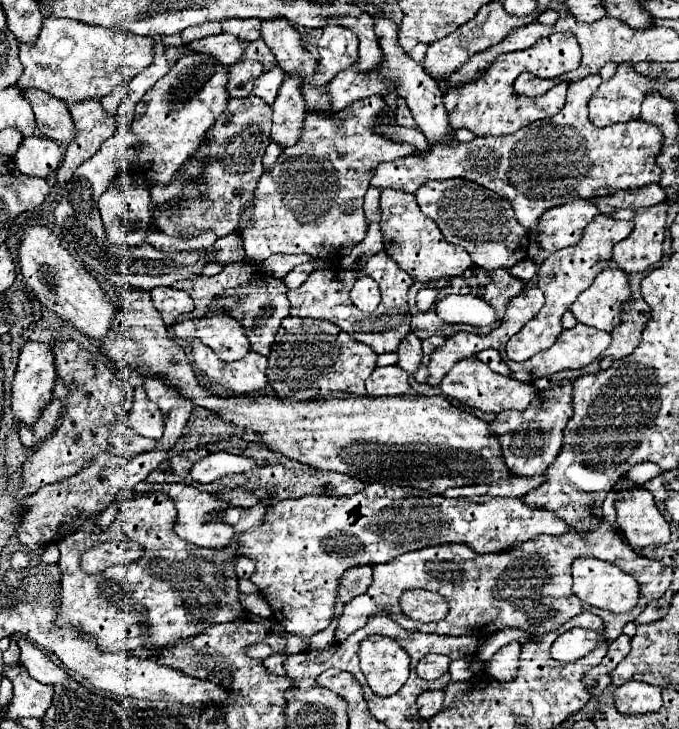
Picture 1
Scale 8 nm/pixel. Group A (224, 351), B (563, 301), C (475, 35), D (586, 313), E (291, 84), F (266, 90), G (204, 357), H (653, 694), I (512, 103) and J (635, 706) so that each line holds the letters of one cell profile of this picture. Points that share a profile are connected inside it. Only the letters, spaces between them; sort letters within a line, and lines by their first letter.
A
B
C
D
E
F
G
H J
I

